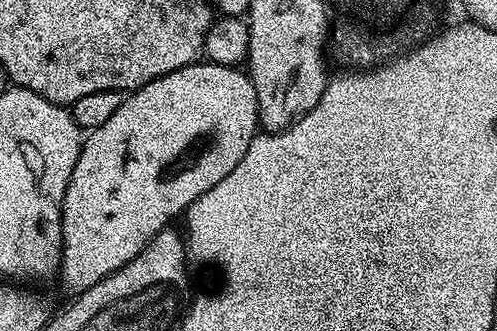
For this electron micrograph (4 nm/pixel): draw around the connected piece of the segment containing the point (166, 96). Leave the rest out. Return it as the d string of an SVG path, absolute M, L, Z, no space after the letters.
M200 60L130 91L121 108L83 139L73 176L69 176L69 188L65 188L63 260L58 281L63 281L72 295L81 294L129 264L157 232L168 229L178 214L180 217L213 184L225 180L241 164L241 156L245 156L259 129L259 105L251 75L233 66Z

